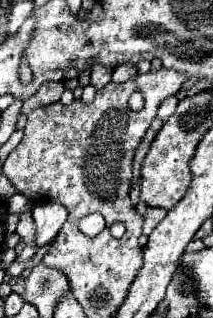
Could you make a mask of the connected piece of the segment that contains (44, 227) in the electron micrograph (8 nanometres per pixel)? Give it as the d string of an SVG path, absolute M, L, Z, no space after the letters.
M46 201L46 203L34 205L32 217L34 217L34 223L36 223L36 243L42 247L58 235L58 231L66 223L68 211L58 201Z

